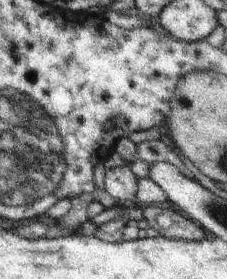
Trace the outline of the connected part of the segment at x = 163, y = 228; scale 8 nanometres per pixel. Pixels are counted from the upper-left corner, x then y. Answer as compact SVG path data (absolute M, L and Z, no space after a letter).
M156 206L143 207L142 211L148 227L155 230L159 237L184 241L202 241L211 237L195 220L186 219L176 211Z

